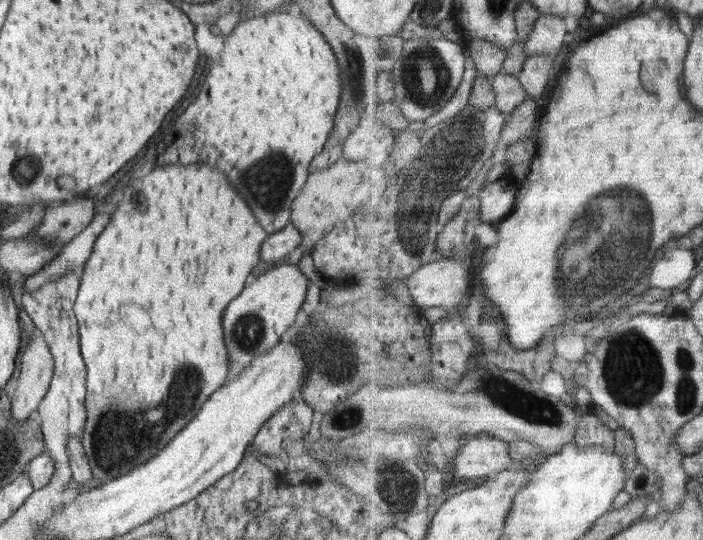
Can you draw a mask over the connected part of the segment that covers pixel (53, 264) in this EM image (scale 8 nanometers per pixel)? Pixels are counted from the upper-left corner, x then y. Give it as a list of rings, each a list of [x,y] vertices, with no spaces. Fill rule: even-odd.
[[[94,215],[91,223],[78,235],[70,239],[62,250],[44,265],[42,269],[29,275],[24,282],[25,291],[36,291],[45,283],[56,281],[67,272],[75,272],[82,276],[86,261],[92,254],[92,249],[98,235],[106,228],[111,220],[111,215]]]

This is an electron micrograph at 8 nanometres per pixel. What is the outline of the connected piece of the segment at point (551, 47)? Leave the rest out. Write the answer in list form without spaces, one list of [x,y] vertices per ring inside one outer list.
[[[545,14],[537,22],[533,34],[524,43],[531,56],[536,54],[558,56],[571,36],[568,22],[563,16]]]

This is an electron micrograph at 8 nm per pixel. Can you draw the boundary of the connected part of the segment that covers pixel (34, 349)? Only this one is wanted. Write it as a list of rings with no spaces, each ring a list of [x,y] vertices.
[[[35,329],[31,337],[20,357],[22,372],[10,386],[11,411],[17,421],[28,420],[37,410],[54,375],[54,357],[44,336]]]

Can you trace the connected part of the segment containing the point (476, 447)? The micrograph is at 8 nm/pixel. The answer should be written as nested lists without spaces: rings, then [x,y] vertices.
[[[488,432],[471,436],[454,460],[455,474],[459,478],[490,477],[490,474],[498,475],[518,464],[510,454],[509,442]]]

